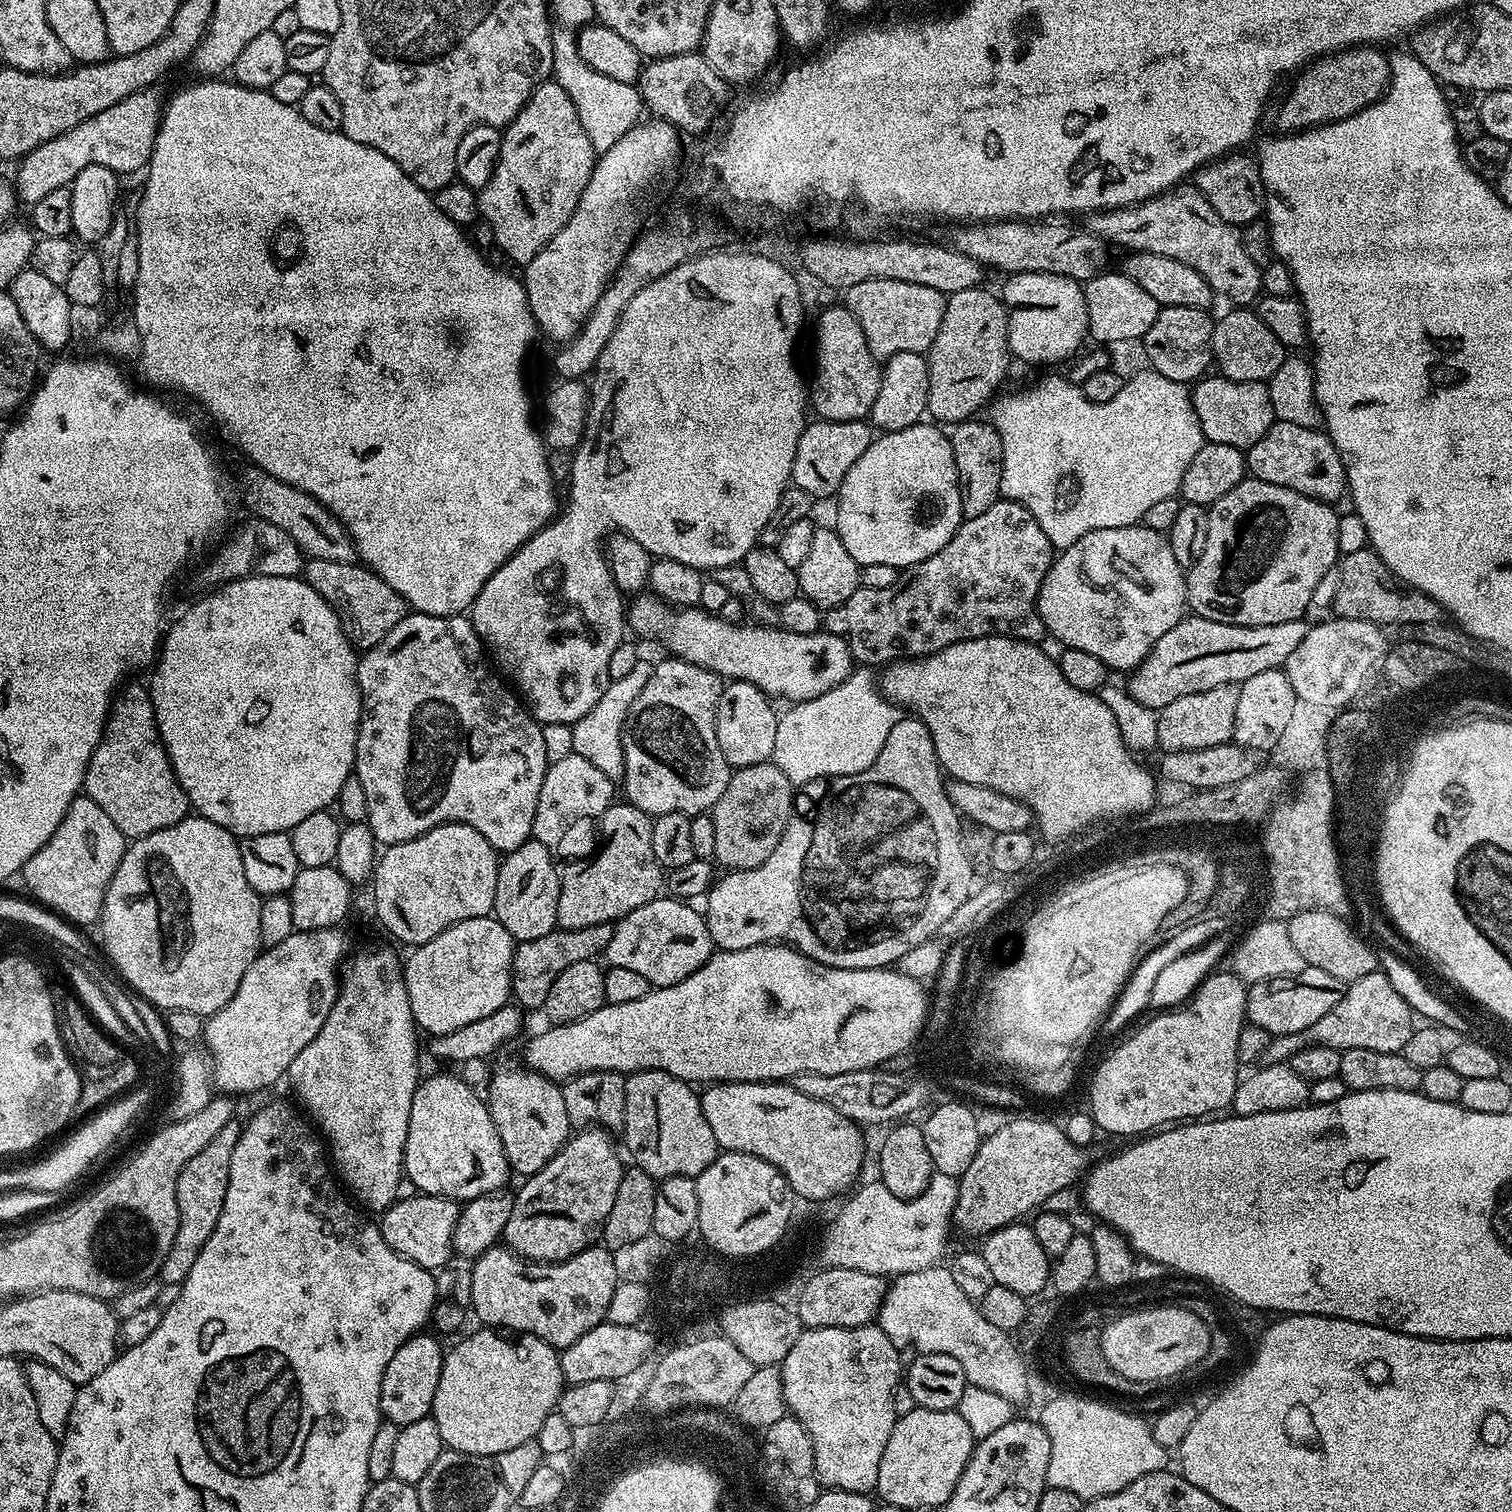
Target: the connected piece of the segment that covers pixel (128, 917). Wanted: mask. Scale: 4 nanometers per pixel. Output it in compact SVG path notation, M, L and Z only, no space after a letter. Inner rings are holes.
M189 814L179 820L174 826L166 826L162 830L154 830L152 834L137 836L125 847L122 862L118 862L118 870L114 870L114 878L110 878L110 886L104 895L104 905L100 911L98 929L104 935L104 948L117 968L119 979L133 993L145 996L149 1005L155 1005L160 1010L183 1007L194 1014L212 1016L230 998L234 998L234 990L242 982L246 970L253 964L261 947L260 931L258 930L258 914L260 913L260 893L254 891L250 882L246 882L246 870L242 867L241 841L228 832L218 822L210 822L205 816Z

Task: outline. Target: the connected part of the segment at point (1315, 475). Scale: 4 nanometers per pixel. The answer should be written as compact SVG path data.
M1276 420L1270 426L1270 430L1266 434L1262 434L1262 438L1258 438L1258 442L1254 442L1252 448L1247 449L1246 468L1257 480L1270 482L1274 486L1286 486L1298 494L1325 502L1336 502L1340 495L1345 495L1348 482L1340 451L1334 446L1327 431L1321 430L1319 427L1296 426L1291 422L1282 420Z

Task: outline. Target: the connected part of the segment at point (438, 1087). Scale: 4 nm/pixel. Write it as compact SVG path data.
M428 1076L421 1079L410 1106L410 1126L404 1147L404 1176L413 1184L417 1193L426 1196L447 1196L449 1200L467 1202L479 1196L499 1193L510 1177L508 1159L498 1138L498 1126L490 1114L487 1103L467 1084L456 1076Z

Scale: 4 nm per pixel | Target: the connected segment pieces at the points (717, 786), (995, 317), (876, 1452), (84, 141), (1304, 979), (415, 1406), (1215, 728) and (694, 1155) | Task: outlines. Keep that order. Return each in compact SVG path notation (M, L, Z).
M679 658L667 659L662 661L661 664L657 663L653 667L650 674L650 682L646 682L646 686L642 686L642 694L638 694L638 698L634 698L634 706L630 706L630 714L624 723L623 799L638 810L647 812L653 818L662 814L670 814L671 812L684 812L688 816L693 817L711 810L721 798L722 792L726 790L726 786L732 778L733 769L726 762L726 758L722 754L722 746L718 746L718 734L716 733L716 707L718 706L718 698L724 689L725 681L716 672L706 670L702 666L694 666L690 662Z
M981 286L958 290L945 299L938 338L934 338L926 353L927 415L944 426L973 419L979 413L976 411L1001 391L1000 383L1007 378L1008 367L1014 364L1012 351L1008 349L1008 308L997 293L995 296L986 289Z
M870 1323L857 1328L810 1328L801 1331L798 1342L794 1342L794 1346L790 1346L790 1354L786 1354L784 1361L778 1365L782 1378L785 1409L795 1416L798 1422L802 1422L806 1434L810 1434L810 1442L814 1450L814 1466L816 1467L815 1478L825 1489L837 1492L875 1493L878 1482L878 1462L882 1462L882 1450L886 1450L886 1442L890 1442L890 1430L894 1430L898 1419L894 1410L894 1390L902 1383L900 1356L902 1356L901 1349L897 1348L894 1342L890 1342L888 1335L879 1326Z
M156 90L135 92L122 102L114 102L114 106L102 110L102 114L94 114L94 118L86 118L86 122L58 134L58 138L39 144L32 152L24 153L19 161L20 169L14 175L17 197L30 206L48 192L69 187L86 166L95 164L106 166L117 174L133 174L147 169L161 115L162 99Z
M1307 966L1293 976L1263 980L1248 988L1247 1023L1262 1026L1273 1037L1305 1032L1322 1014L1330 1014L1338 1006L1345 987L1345 981L1326 974L1326 970Z
M417 1334L409 1338L398 1350L398 1354L390 1358L390 1366L386 1366L380 1391L380 1411L387 1423L403 1426L425 1419L432 1411L445 1353L442 1348L440 1352L440 1344L435 1340L435 1335L424 1335Z
M1231 683L1176 698L1158 712L1157 745L1164 752L1185 752L1229 743L1232 740L1234 713L1238 710L1239 693L1240 684Z
M658 1070L633 1072L624 1085L626 1114L622 1135L635 1167L659 1182L671 1176L698 1177L716 1160L721 1146L714 1138L714 1130L710 1130L710 1122L706 1122L693 1085Z

